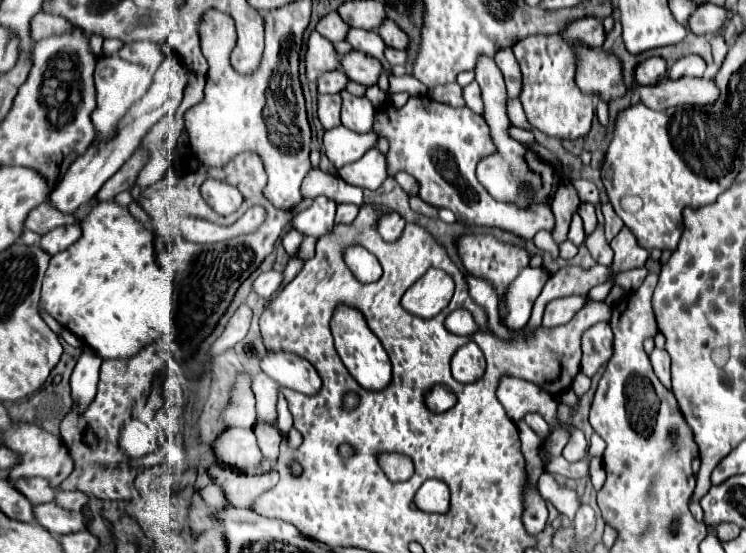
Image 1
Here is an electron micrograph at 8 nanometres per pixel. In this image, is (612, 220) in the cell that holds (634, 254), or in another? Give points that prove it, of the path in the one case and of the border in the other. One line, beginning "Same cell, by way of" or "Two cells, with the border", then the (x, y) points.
Two cells, with the border (610, 243), (611, 240), (613, 240), (613, 238), (615, 238), (615, 236), (621, 231), (621, 228), (623, 228), (624, 225)

